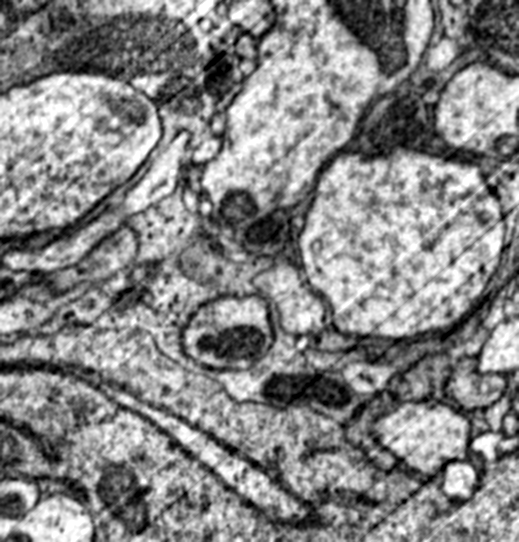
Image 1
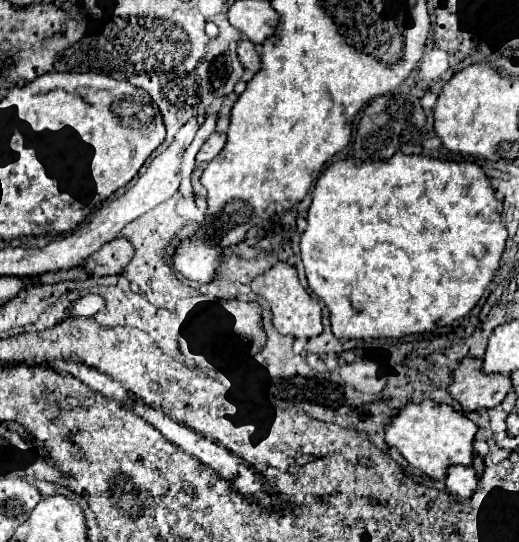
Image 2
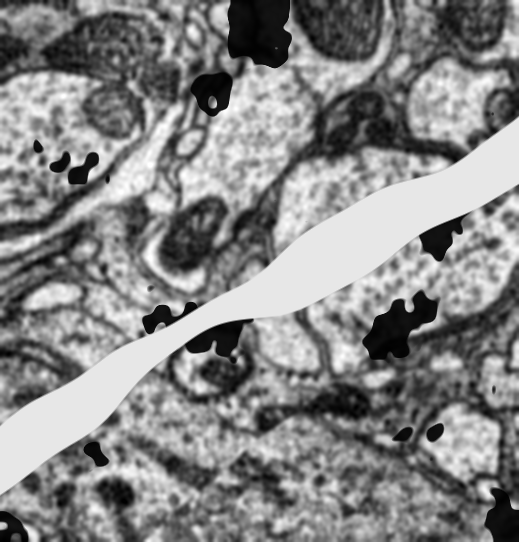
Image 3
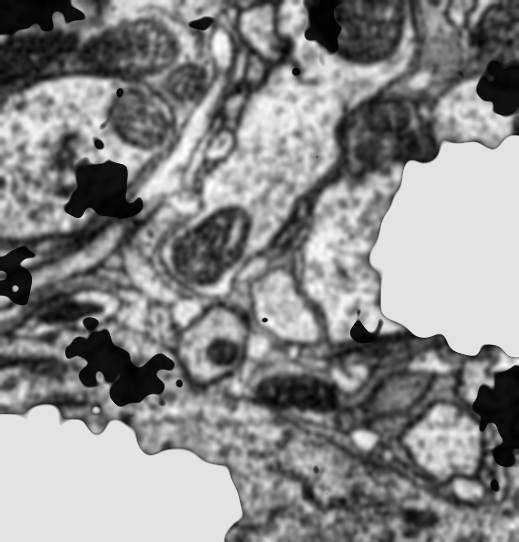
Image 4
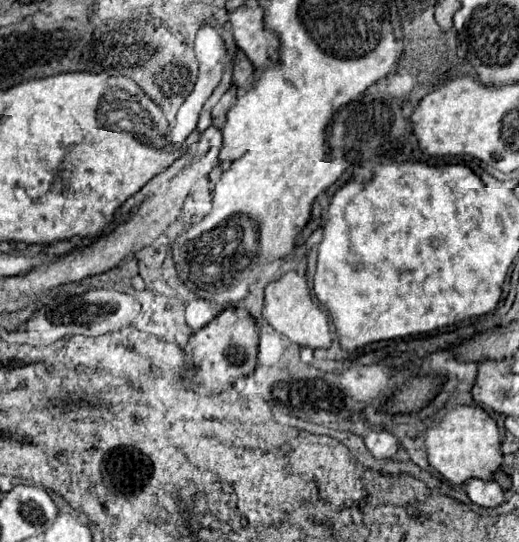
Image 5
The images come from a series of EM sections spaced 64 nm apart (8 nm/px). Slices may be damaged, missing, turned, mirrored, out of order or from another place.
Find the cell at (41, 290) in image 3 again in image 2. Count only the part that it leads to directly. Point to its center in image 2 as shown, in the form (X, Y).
(85, 308)

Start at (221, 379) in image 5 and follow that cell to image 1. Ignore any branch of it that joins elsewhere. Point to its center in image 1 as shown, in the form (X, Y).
(228, 333)

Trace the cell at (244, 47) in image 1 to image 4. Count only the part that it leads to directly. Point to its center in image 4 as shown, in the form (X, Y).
(256, 71)

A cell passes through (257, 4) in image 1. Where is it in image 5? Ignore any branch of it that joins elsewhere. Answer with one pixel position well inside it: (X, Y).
(261, 48)

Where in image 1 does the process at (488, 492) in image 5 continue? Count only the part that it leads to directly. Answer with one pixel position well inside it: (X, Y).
(460, 478)

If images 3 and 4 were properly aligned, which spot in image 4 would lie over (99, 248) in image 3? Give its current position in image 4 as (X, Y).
(127, 256)

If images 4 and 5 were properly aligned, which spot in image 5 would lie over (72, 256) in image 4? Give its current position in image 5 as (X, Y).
(86, 257)

